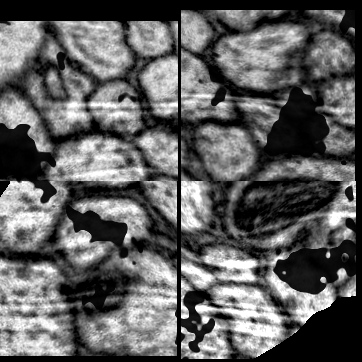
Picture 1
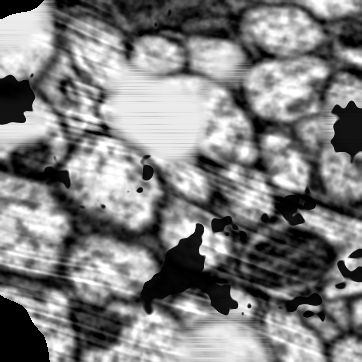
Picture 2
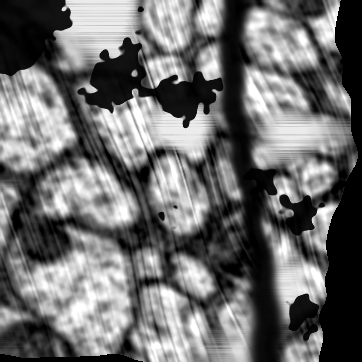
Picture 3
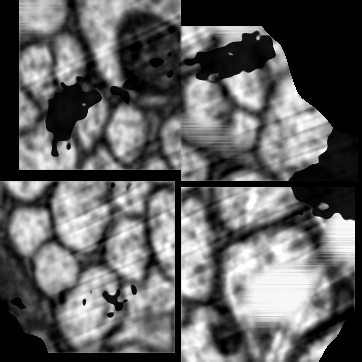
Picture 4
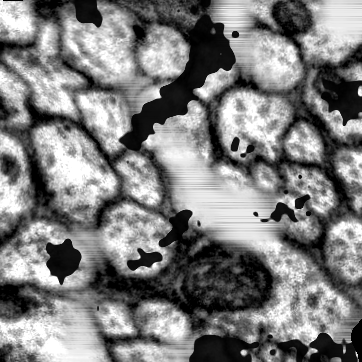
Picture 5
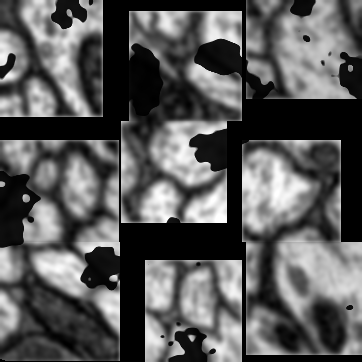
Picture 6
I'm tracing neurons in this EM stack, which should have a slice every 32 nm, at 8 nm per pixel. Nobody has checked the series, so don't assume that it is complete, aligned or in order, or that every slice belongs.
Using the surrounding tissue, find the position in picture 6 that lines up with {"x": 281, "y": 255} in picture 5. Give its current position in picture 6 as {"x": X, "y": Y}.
{"x": 63, "y": 76}

